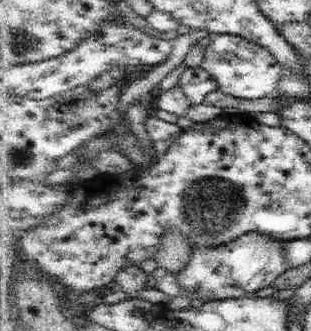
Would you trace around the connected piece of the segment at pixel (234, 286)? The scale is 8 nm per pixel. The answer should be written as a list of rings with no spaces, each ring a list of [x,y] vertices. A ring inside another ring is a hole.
[[[251,232],[219,247],[194,249],[191,263],[176,278],[186,293],[194,297],[197,303],[201,303],[215,299],[226,300],[255,295],[257,290],[273,285],[277,277],[290,268],[285,240]]]

